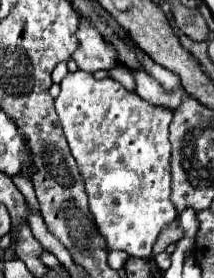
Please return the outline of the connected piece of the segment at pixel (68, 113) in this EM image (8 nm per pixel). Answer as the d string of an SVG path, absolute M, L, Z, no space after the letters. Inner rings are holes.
M77 69L75 73L67 73L67 77L61 81L61 93L59 97L55 99L55 109L57 109L57 115L59 115L59 121L63 125L63 131L65 131L65 137L67 137L67 143L69 143L69 149L79 165L79 171L83 175L83 181L85 181L85 191L89 195L89 209L93 213L93 219L97 223L97 229L99 233L105 237L107 241L107 249L123 249L127 251L129 255L133 257L141 257L141 259L153 259L153 245L159 237L159 233L169 227L175 219L177 219L177 211L171 203L171 143L167 139L169 131L169 123L171 123L171 117L173 117L173 111L167 111L165 107L155 107L153 103L147 103L145 99L139 99L139 95L135 91L127 91L121 83L109 83L111 79L101 79L99 83L91 83L91 75Z

